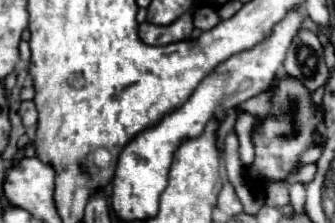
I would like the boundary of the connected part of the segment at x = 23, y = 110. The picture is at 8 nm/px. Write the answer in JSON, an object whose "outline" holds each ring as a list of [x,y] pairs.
{"outline":[[[22,102],[22,106],[20,106],[20,116],[22,116],[22,122],[24,122],[26,128],[36,126],[36,122],[38,122],[38,112],[36,112],[36,108],[34,108],[34,102]]]}

